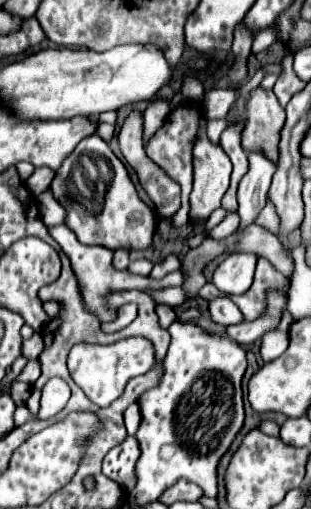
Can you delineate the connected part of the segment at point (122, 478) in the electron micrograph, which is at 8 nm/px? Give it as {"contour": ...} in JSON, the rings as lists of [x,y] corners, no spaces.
{"contour":[[[127,437],[123,443],[113,447],[103,459],[103,473],[121,485],[125,493],[135,487],[135,461],[139,457],[139,443],[135,437]]]}

